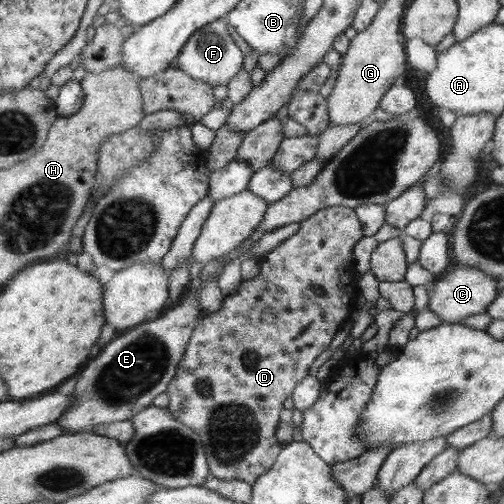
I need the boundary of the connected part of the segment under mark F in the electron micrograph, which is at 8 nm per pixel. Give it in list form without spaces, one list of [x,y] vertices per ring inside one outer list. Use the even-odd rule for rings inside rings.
[[[218,19],[193,32],[177,58],[180,70],[192,78],[197,78],[215,87],[226,86],[243,69],[244,53],[240,51],[234,43],[234,39],[230,37],[225,19]]]

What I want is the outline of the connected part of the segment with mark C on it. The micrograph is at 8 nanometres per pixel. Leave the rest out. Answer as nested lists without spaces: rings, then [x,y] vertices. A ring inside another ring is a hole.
[[[458,267],[454,272],[445,272],[429,287],[428,308],[437,314],[442,323],[458,323],[474,314],[482,314],[497,297],[497,280],[486,273],[470,268]]]

